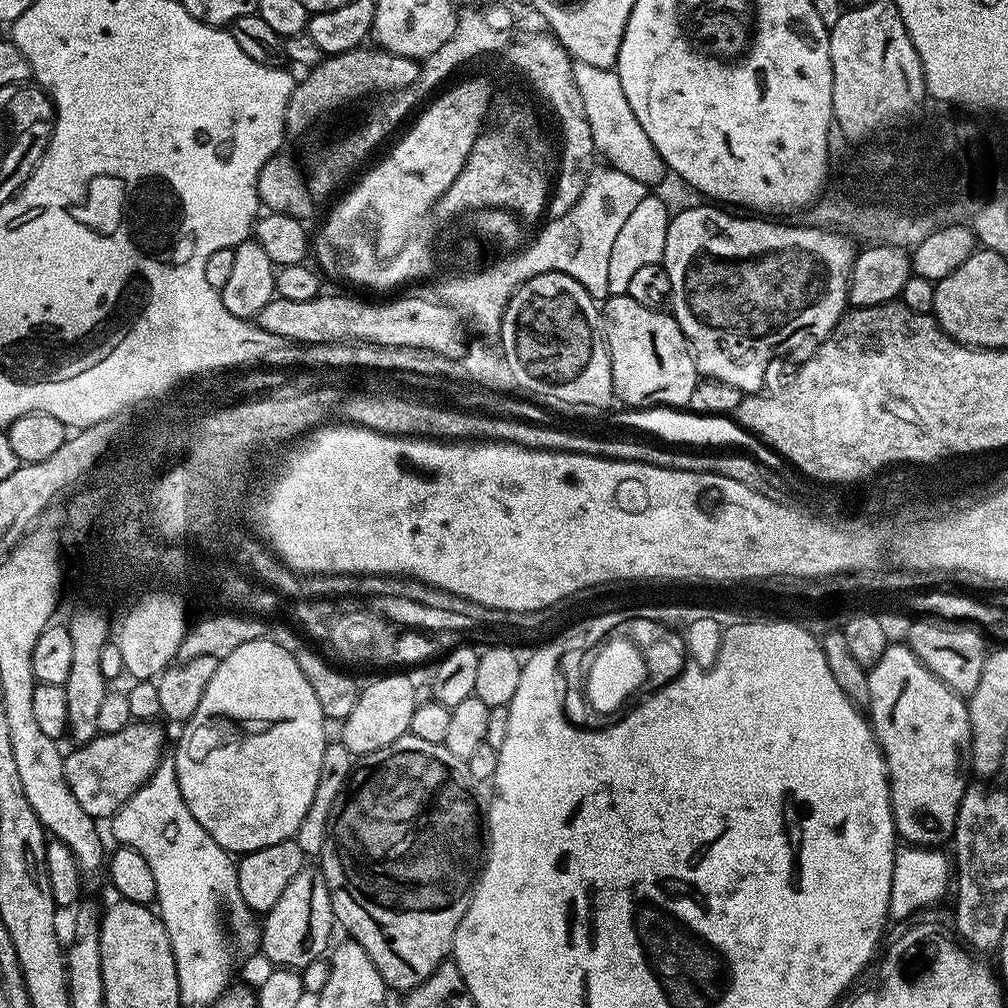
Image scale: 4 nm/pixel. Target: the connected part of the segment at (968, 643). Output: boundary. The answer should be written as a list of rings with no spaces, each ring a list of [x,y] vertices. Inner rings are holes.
[[[930,623],[934,624],[916,624],[909,630],[908,637],[906,637],[908,647],[911,648],[912,653],[914,653],[946,687],[952,689],[954,692],[960,693],[960,695],[965,698],[971,696],[982,678],[982,666],[986,662],[986,658],[990,651],[989,645],[984,645],[985,637],[972,626],[942,626],[946,628],[939,628],[939,623]]]

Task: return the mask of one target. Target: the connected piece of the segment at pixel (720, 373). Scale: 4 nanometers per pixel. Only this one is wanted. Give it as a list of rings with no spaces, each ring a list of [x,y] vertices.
[[[696,204],[693,208],[684,208],[680,213],[673,215],[666,230],[666,244],[662,255],[662,265],[668,272],[670,297],[672,296],[671,315],[676,317],[678,326],[684,332],[684,339],[690,345],[691,355],[696,362],[696,371],[701,377],[709,376],[717,380],[720,386],[727,386],[740,394],[756,394],[763,388],[764,375],[772,364],[775,356],[789,356],[792,360],[804,363],[812,359],[821,344],[827,340],[832,329],[840,323],[849,307],[848,302],[848,281],[852,279],[852,268],[854,251],[852,252],[853,241],[839,231],[828,231],[822,228],[799,226],[795,228],[792,224],[775,224],[772,218],[752,218],[747,220],[747,215],[731,216],[728,211],[720,206],[708,204]]]

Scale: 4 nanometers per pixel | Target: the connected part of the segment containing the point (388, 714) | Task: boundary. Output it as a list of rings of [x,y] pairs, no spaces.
[[[384,676],[381,680],[376,680],[373,684],[368,684],[364,688],[364,693],[357,698],[349,707],[343,721],[344,736],[342,742],[353,754],[360,752],[376,752],[372,754],[380,754],[385,750],[391,749],[400,741],[403,736],[409,735],[412,719],[418,707],[418,699],[416,700],[416,688],[412,685],[412,680],[408,676]]]

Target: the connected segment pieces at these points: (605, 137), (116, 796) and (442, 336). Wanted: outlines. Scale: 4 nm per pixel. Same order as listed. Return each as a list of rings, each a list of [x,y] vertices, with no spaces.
[[[581,60],[575,61],[573,70],[597,153],[601,157],[604,155],[615,171],[634,178],[639,184],[651,186],[662,183],[666,177],[664,160],[650,138],[646,138],[646,130],[642,130],[642,122],[638,122],[634,110],[630,110],[630,102],[626,98],[626,90],[622,90],[618,74],[607,68],[595,68]]]
[[[129,722],[114,734],[97,734],[91,742],[64,756],[68,790],[86,814],[93,818],[115,817],[120,807],[152,779],[160,760],[160,747],[164,744],[164,736],[156,726],[152,722]]]
[[[327,294],[292,302],[276,296],[261,310],[256,323],[282,340],[298,340],[294,342],[303,345],[355,340],[384,347],[420,348],[446,357],[461,358],[466,351],[459,311],[447,303],[438,302],[420,296],[406,296],[390,304],[368,304],[348,296]]]

